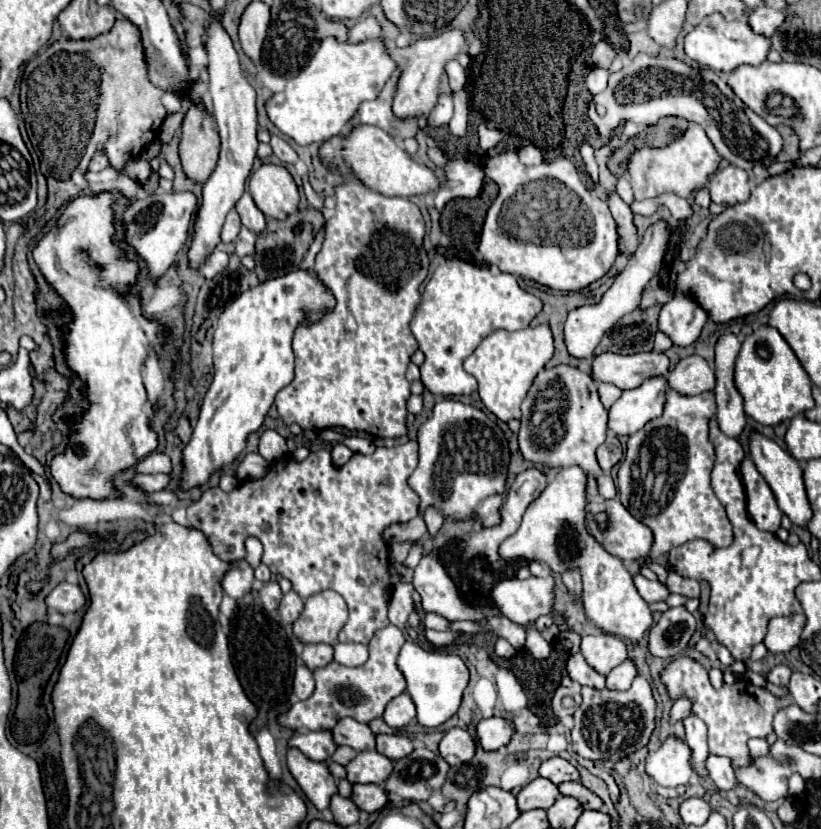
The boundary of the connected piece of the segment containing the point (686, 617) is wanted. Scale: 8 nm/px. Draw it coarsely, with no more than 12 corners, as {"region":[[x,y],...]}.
{"region":[[670,608],[648,632],[652,656],[670,658],[688,648],[696,618]]}

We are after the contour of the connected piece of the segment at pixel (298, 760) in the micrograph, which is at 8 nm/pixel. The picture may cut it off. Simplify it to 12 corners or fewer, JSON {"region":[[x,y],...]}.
{"region":[[290,748],[288,770],[306,798],[324,810],[336,778],[324,762]]}

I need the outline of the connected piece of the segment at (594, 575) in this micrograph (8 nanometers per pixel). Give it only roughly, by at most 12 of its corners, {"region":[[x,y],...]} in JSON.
{"region":[[562,468],[504,560],[580,568],[584,614],[638,642],[652,612],[586,530],[586,472]]}

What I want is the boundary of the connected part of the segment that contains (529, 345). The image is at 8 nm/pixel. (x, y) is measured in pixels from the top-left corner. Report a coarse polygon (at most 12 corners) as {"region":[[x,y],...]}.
{"region":[[550,324],[496,330],[464,370],[502,422],[554,352]]}

